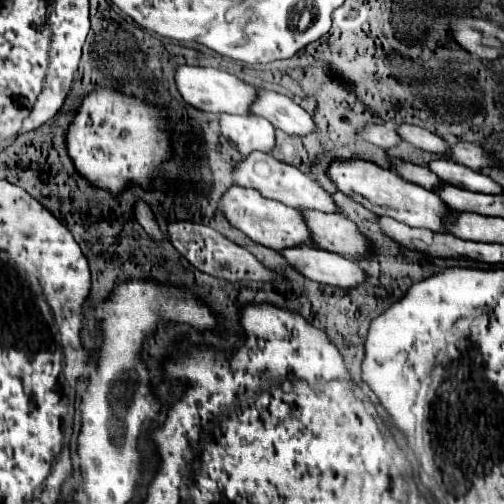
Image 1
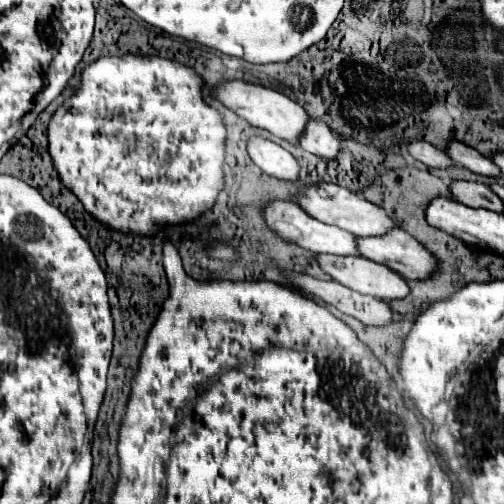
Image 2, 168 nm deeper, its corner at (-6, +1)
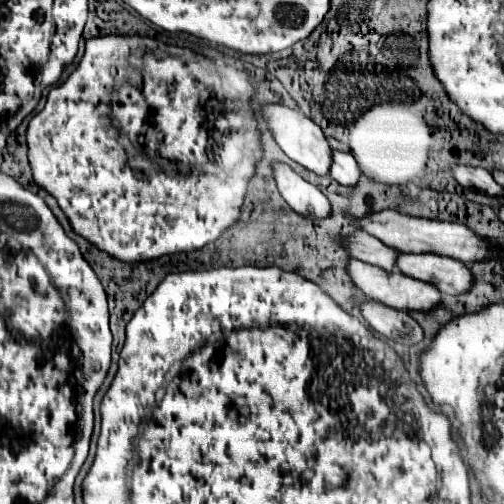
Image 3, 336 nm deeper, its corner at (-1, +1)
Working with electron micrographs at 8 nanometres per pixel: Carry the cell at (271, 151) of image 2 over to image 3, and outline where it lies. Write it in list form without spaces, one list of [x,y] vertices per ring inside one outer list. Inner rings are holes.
[[[273,163],[273,177],[281,197],[289,203],[297,213],[317,219],[329,215],[327,197],[301,175],[297,175],[287,163]]]

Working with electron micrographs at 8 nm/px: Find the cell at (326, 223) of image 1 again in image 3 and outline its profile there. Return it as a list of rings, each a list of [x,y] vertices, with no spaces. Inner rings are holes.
[[[399,253],[397,269],[403,275],[415,277],[435,285],[443,295],[459,295],[471,287],[469,269],[451,257],[439,257],[437,253]]]

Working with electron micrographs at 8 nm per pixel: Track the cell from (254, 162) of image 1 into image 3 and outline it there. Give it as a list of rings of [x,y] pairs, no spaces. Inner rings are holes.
[[[385,209],[385,211],[379,211],[379,213],[371,213],[367,217],[355,219],[355,225],[359,225],[359,229],[377,237],[385,245],[393,245],[393,249],[399,249],[399,251],[405,251],[405,253],[431,251],[431,253],[449,255],[449,257],[459,259],[463,263],[481,261],[481,259],[491,255],[489,245],[483,243],[475,233],[471,233],[461,223],[447,223],[447,221],[437,221],[437,219],[419,219],[419,217],[405,215],[397,209]]]

